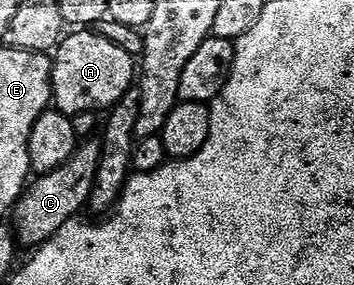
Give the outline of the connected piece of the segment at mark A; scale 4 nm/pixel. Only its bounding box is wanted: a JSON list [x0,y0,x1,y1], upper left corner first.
[53,29,135,117]

